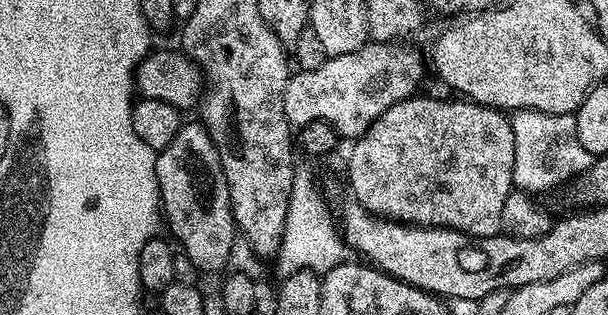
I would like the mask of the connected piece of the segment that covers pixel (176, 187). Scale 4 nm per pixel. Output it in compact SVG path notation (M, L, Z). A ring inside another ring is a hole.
M177 135L171 145L159 152L157 162L161 165L161 173L157 176L163 204L163 219L167 224L168 234L179 244L180 250L195 264L198 272L226 270L225 262L233 251L233 202L229 199L229 186L223 171L217 171L221 157L216 143L205 143L201 135Z

